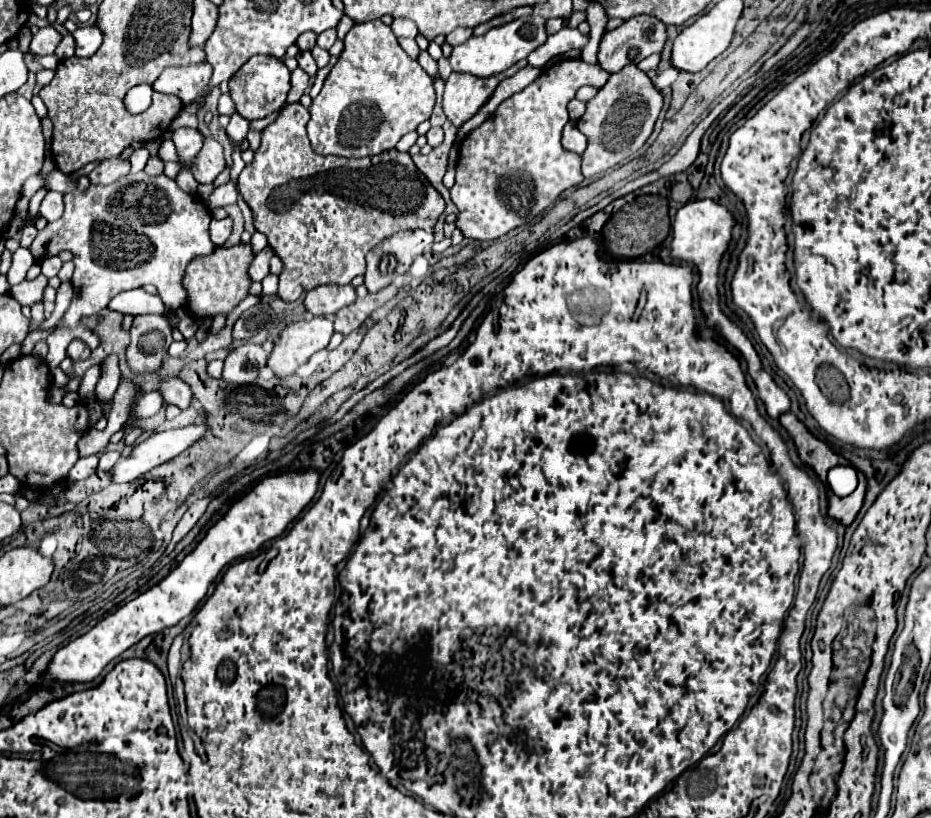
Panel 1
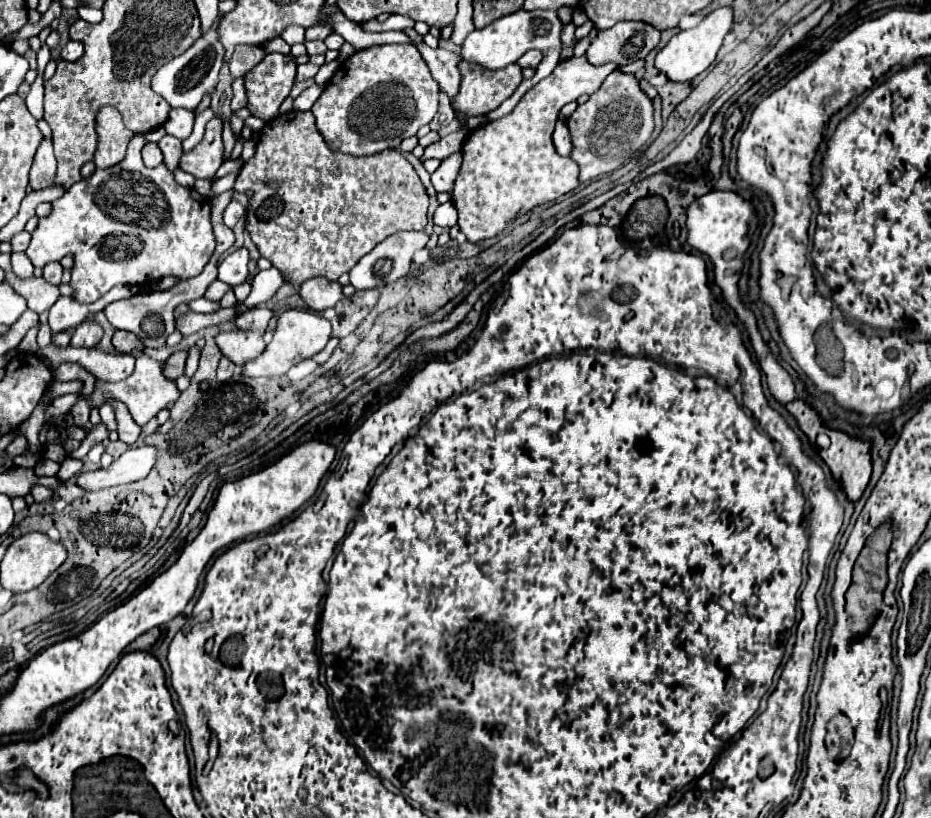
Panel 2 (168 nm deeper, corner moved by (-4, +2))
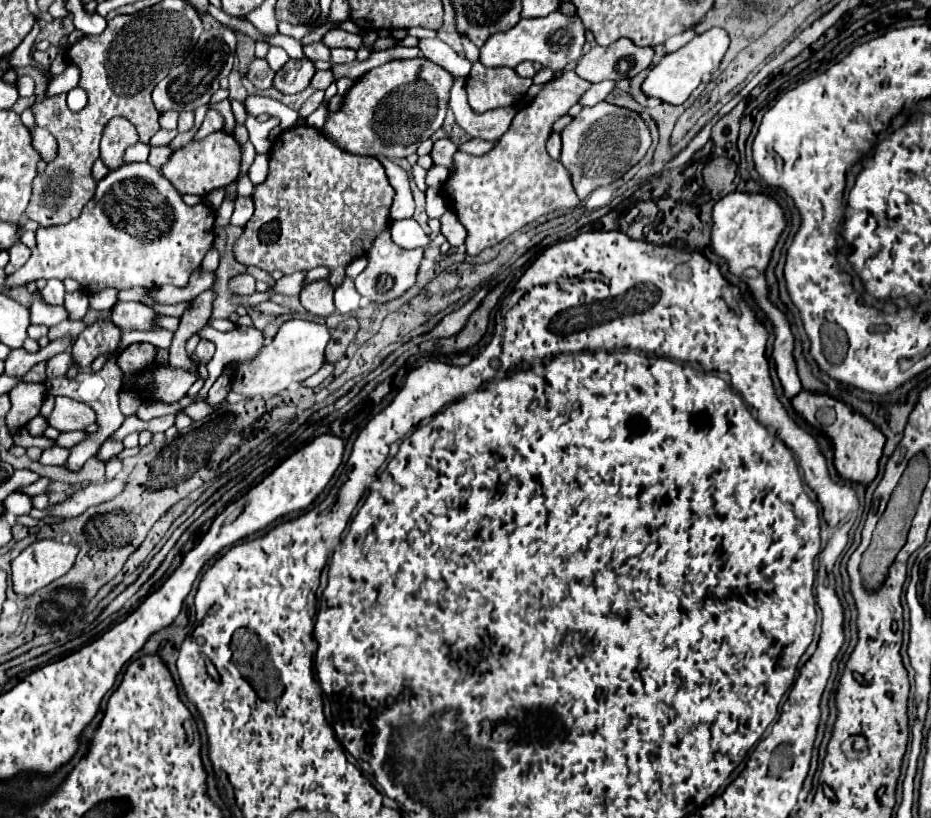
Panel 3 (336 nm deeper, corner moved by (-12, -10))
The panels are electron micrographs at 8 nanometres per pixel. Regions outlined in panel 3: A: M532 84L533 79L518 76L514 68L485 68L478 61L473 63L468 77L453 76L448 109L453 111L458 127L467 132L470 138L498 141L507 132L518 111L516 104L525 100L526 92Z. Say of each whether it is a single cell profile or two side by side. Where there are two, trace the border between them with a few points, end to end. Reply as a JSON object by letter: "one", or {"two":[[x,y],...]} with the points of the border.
{"A":{"two":[[466,77],[465,90],[467,101],[474,111],[482,113],[497,107],[515,107]]}}

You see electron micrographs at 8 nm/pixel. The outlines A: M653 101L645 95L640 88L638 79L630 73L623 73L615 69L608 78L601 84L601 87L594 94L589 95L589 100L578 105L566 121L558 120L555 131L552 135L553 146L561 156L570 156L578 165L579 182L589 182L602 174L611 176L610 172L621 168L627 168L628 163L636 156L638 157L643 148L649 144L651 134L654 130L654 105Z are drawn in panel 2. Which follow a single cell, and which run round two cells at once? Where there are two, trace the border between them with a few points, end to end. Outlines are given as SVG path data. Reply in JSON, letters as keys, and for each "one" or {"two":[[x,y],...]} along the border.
{"A":{"two":[[566,121],[565,125],[571,143],[570,155]]}}

